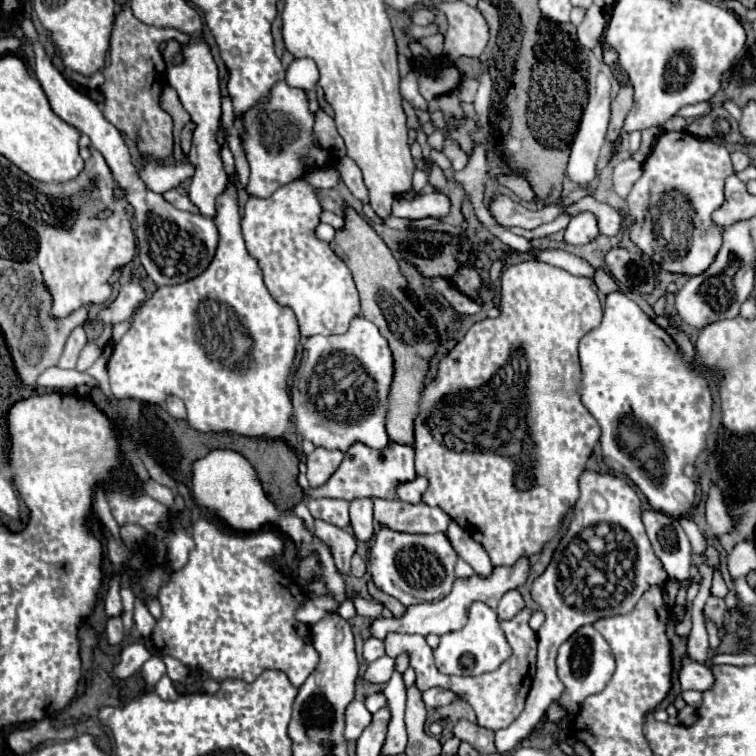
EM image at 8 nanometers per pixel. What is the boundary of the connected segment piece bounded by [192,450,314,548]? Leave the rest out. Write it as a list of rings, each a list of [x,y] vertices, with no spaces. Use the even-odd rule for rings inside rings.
[[[210,450],[200,462],[192,466],[192,496],[200,508],[214,512],[220,520],[224,520],[230,528],[240,532],[258,532],[266,526],[276,526],[282,534],[286,534],[296,548],[314,540],[314,532],[306,528],[304,520],[294,516],[292,512],[280,512],[264,494],[260,480],[256,478],[256,470],[252,464],[234,450]]]

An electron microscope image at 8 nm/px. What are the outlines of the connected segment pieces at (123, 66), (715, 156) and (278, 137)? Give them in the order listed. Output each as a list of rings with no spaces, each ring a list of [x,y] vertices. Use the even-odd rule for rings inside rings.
[[[126,8],[120,14],[116,14],[114,20],[114,30],[112,30],[112,46],[110,46],[110,62],[104,68],[104,84],[102,84],[102,92],[104,92],[104,118],[108,122],[112,122],[122,134],[126,134],[136,148],[140,150],[140,154],[144,158],[152,158],[152,160],[166,160],[172,154],[172,118],[170,114],[166,114],[160,108],[160,94],[166,86],[166,64],[162,60],[162,54],[158,50],[158,46],[168,40],[168,32],[176,32],[172,28],[154,28],[154,26],[146,26],[140,20],[134,18],[132,10]]]
[[[660,134],[656,146],[644,162],[644,174],[634,184],[626,198],[628,214],[634,216],[630,238],[646,254],[652,256],[664,270],[682,274],[702,274],[722,246],[722,232],[712,224],[710,214],[724,202],[724,180],[734,172],[730,152],[714,142],[692,134]],[[678,192],[686,198],[692,218],[692,236],[684,238],[684,226],[670,228],[670,234],[658,232],[658,220],[666,194]]]
[[[278,82],[272,88],[268,102],[248,110],[244,120],[246,136],[242,138],[242,144],[250,164],[250,184],[246,188],[250,196],[268,198],[280,186],[300,178],[306,168],[320,168],[330,164],[332,160],[330,154],[322,150],[312,136],[314,116],[310,114],[308,98],[300,88],[292,88],[286,82]]]

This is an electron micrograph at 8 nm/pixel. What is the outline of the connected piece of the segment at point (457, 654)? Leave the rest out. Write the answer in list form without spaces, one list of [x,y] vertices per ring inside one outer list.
[[[474,602],[470,606],[468,624],[458,632],[448,632],[440,636],[440,644],[434,650],[438,670],[450,676],[480,676],[480,674],[498,670],[500,664],[510,654],[512,654],[512,648],[508,646],[508,640],[500,628],[496,612],[482,602]]]

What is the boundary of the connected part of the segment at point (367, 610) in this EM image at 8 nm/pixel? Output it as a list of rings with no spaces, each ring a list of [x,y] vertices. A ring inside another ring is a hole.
[[[350,588],[346,590],[346,598],[354,604],[358,616],[368,616],[368,618],[378,618],[378,616],[380,616],[382,604],[376,604],[376,602],[364,600],[364,598],[358,596],[358,592],[354,592],[354,590],[350,590]]]

